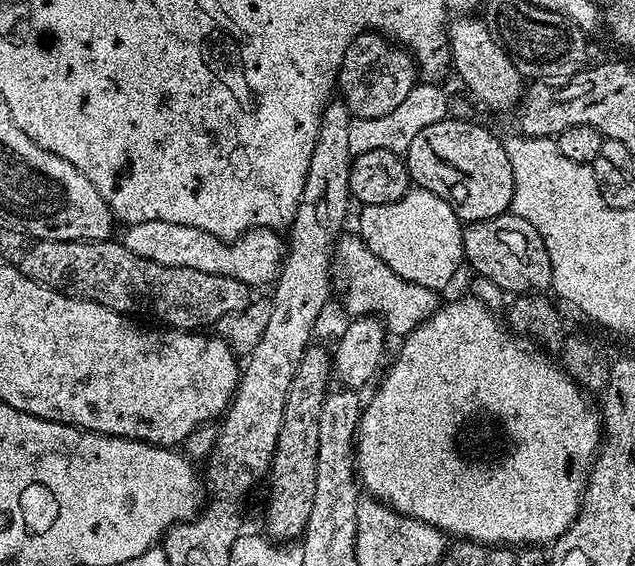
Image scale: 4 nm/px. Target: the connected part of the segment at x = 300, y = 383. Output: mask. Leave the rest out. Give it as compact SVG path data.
M311 344L303 352L299 360L299 368L295 368L295 376L291 376L291 384L287 388L287 402L283 408L283 424L279 428L279 440L273 453L273 465L269 482L269 503L265 506L265 530L272 541L278 544L289 544L300 539L305 532L305 525L311 516L311 504L315 500L315 468L319 456L319 412L326 394L331 388L331 354L327 349Z

